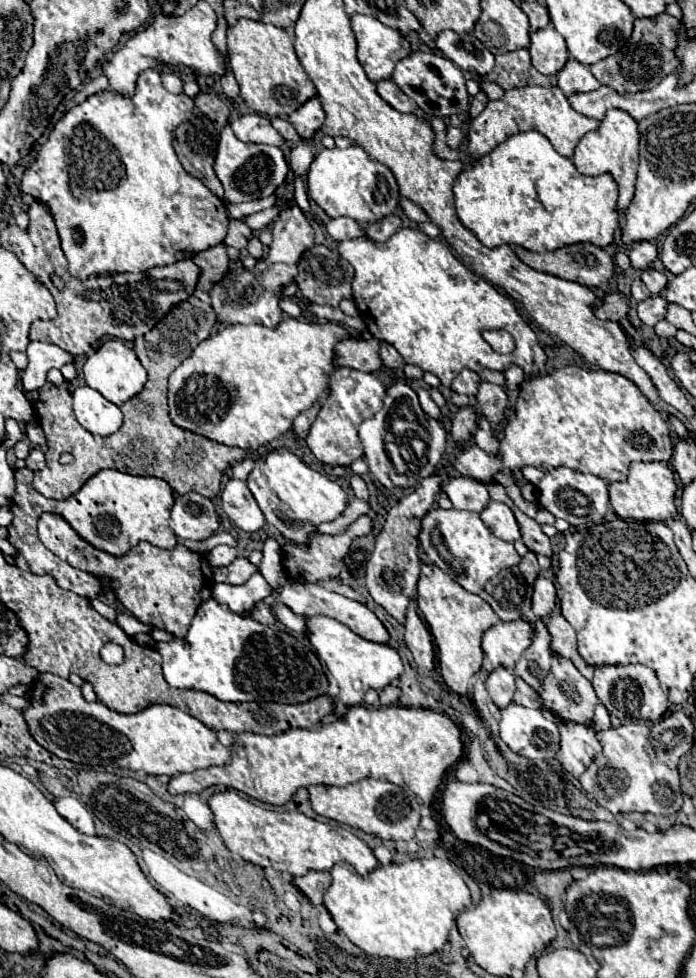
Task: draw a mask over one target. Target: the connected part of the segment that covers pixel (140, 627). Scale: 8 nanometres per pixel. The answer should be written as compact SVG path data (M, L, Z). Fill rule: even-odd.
M121 613L121 615L117 617L117 625L119 625L129 637L133 637L133 635L137 635L137 633L151 633L151 631L153 631L151 625L139 621L135 615L125 615L125 613Z

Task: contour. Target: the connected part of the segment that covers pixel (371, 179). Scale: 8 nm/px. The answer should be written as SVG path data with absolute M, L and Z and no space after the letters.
M357 145L347 149L323 149L317 153L307 173L307 193L329 217L347 215L359 223L375 223L395 213L401 197L391 169L371 159L371 155Z

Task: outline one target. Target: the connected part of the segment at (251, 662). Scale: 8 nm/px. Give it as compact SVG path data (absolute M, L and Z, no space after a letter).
M215 599L205 601L189 627L189 633L183 639L171 639L169 643L157 643L155 649L163 657L163 675L171 687L179 689L197 689L205 691L221 701L275 701L275 703L305 703L313 697L327 693L327 679L321 669L321 663L311 647L305 647L295 635L289 635L289 641L283 641L277 631L267 625L257 623L249 615L237 615L221 607Z

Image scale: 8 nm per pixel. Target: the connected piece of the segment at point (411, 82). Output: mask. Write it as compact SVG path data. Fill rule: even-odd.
M423 51L411 53L409 57L401 59L395 65L391 79L429 117L433 117L433 115L435 117L461 115L469 109L469 93L465 89L463 71L451 59L447 59L439 53L423 53Z

